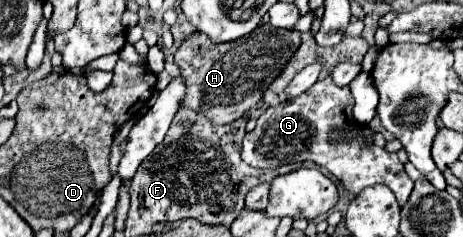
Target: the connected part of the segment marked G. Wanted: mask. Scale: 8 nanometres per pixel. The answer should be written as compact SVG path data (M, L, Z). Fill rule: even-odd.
M332 78L318 80L312 88L308 88L308 92L284 104L268 108L258 118L256 128L244 136L242 160L254 168L278 168L282 164L310 160L330 170L340 180L340 184L354 196L372 184L386 184L396 194L398 204L404 206L412 192L414 182L404 172L404 164L398 160L396 154L378 146L366 146L362 138L344 140L338 144L330 142L332 128L342 130L358 128L358 124L352 118L352 106L354 98L348 86L338 88L332 82Z

